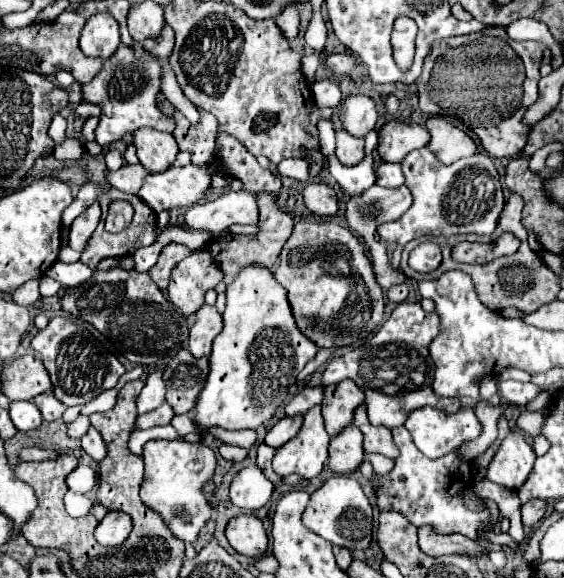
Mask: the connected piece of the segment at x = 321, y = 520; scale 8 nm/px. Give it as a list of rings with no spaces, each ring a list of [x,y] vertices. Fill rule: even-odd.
[[[333,476],[311,494],[311,502],[303,514],[303,524],[335,546],[365,550],[367,546],[371,546],[373,506],[357,480],[353,480],[351,476]]]

